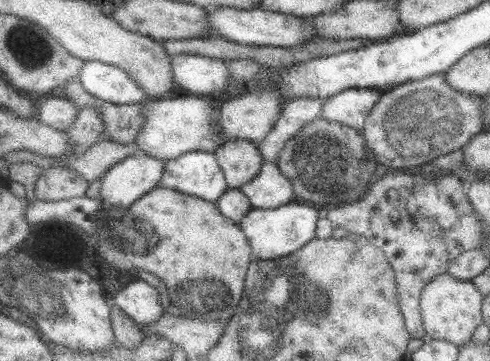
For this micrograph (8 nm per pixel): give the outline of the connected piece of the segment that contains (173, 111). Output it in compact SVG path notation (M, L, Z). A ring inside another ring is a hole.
M188 95L187 97L182 96L175 99L168 99L166 97L146 98L139 104L141 103L143 103L143 107L146 109L146 117L144 117L145 121L143 121L141 129L133 142L137 144L140 152L149 155L149 157L155 157L159 161L167 162L189 151L203 151L213 154L215 149L223 142L223 139L220 139L220 135L216 130L219 109L216 99L211 99L211 97L207 96Z

